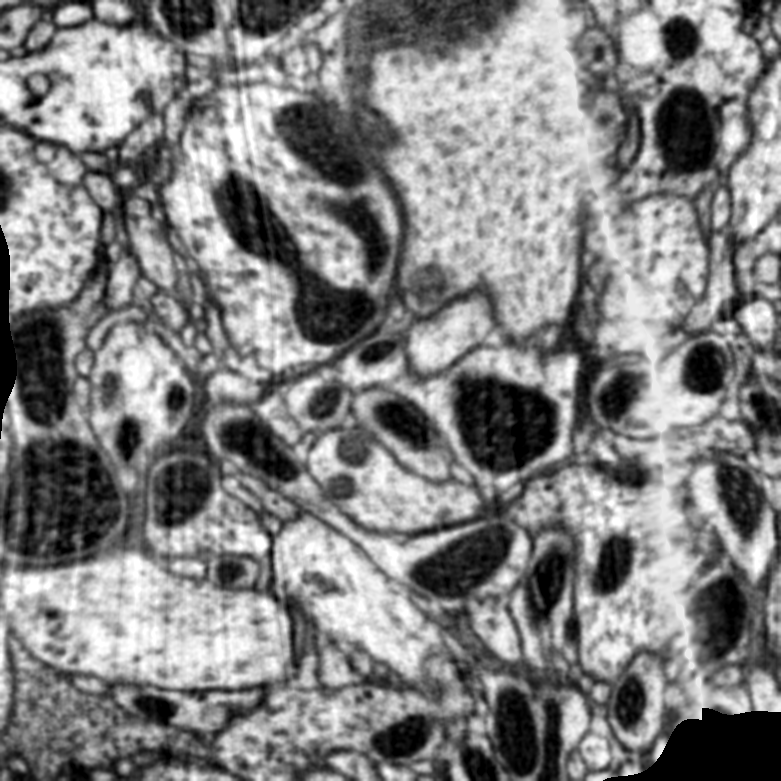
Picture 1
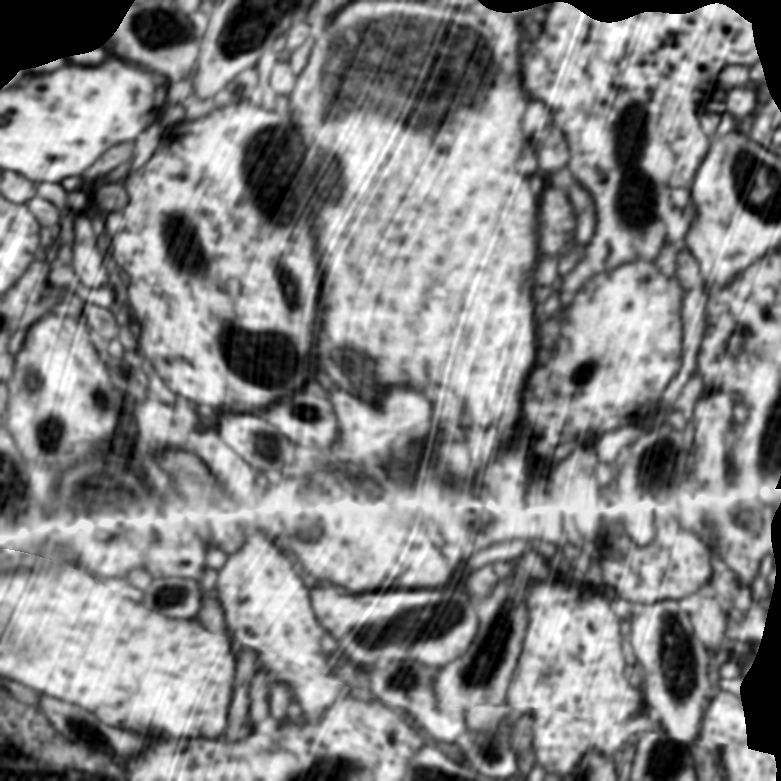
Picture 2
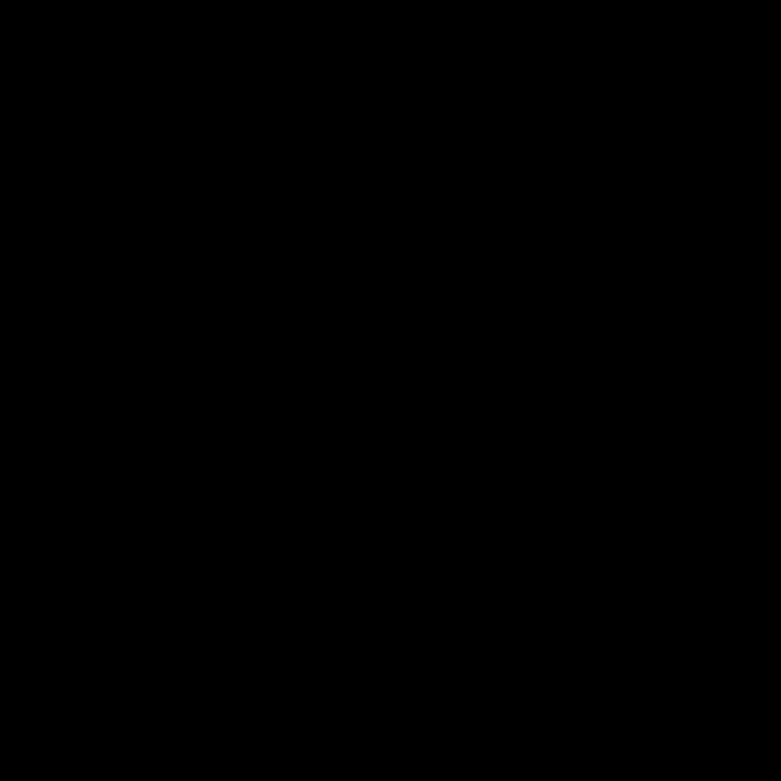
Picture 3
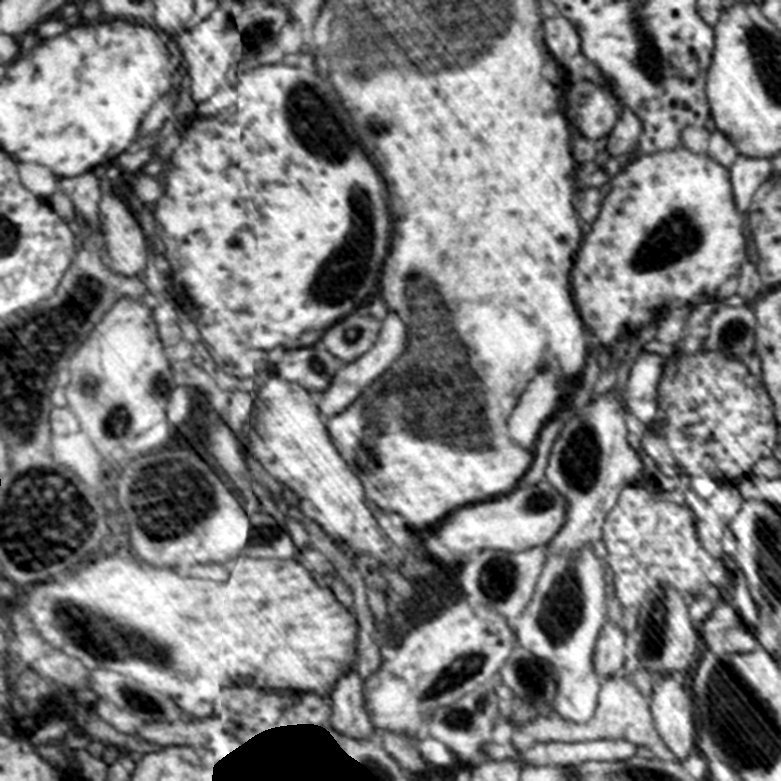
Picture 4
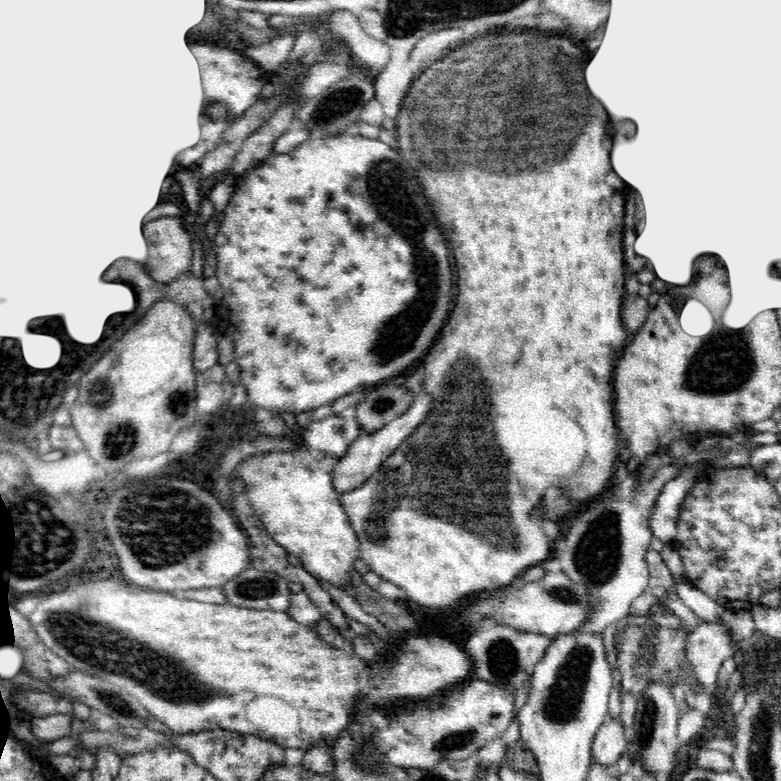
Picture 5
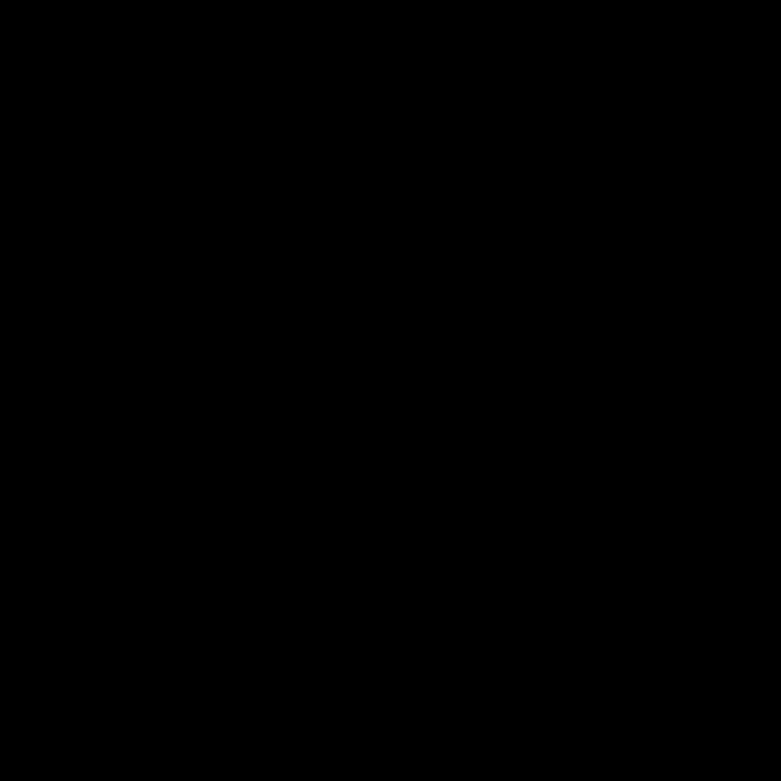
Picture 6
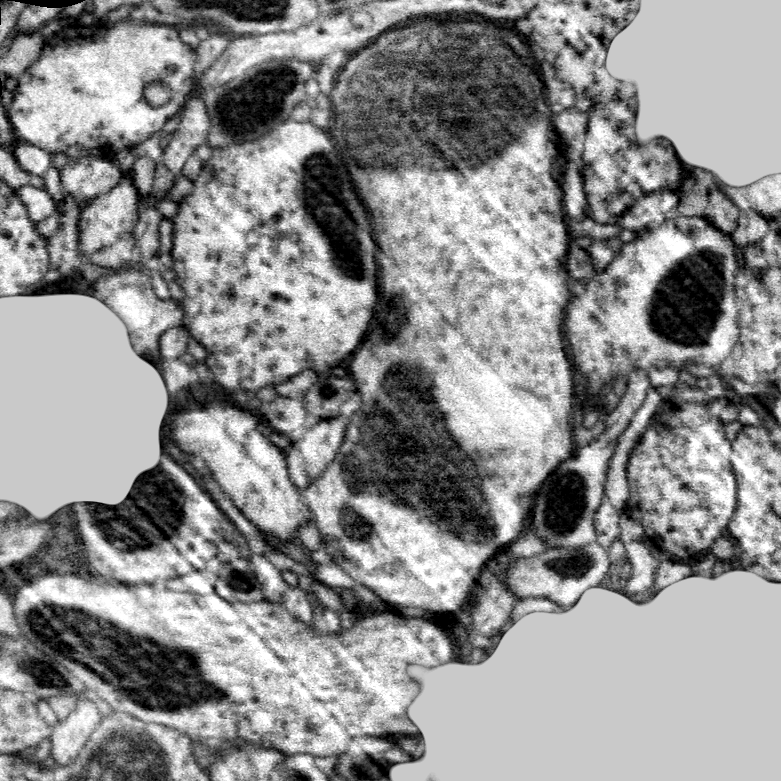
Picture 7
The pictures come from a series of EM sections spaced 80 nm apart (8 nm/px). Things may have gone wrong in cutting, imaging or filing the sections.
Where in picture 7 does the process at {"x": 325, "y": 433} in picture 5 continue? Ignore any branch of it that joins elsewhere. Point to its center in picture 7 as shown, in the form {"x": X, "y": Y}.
{"x": 287, "y": 415}

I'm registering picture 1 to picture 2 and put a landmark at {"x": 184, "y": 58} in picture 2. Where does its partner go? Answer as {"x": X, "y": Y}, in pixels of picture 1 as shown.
{"x": 200, "y": 30}

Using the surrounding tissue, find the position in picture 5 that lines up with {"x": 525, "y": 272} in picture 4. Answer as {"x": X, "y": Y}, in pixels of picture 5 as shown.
{"x": 572, "y": 369}

